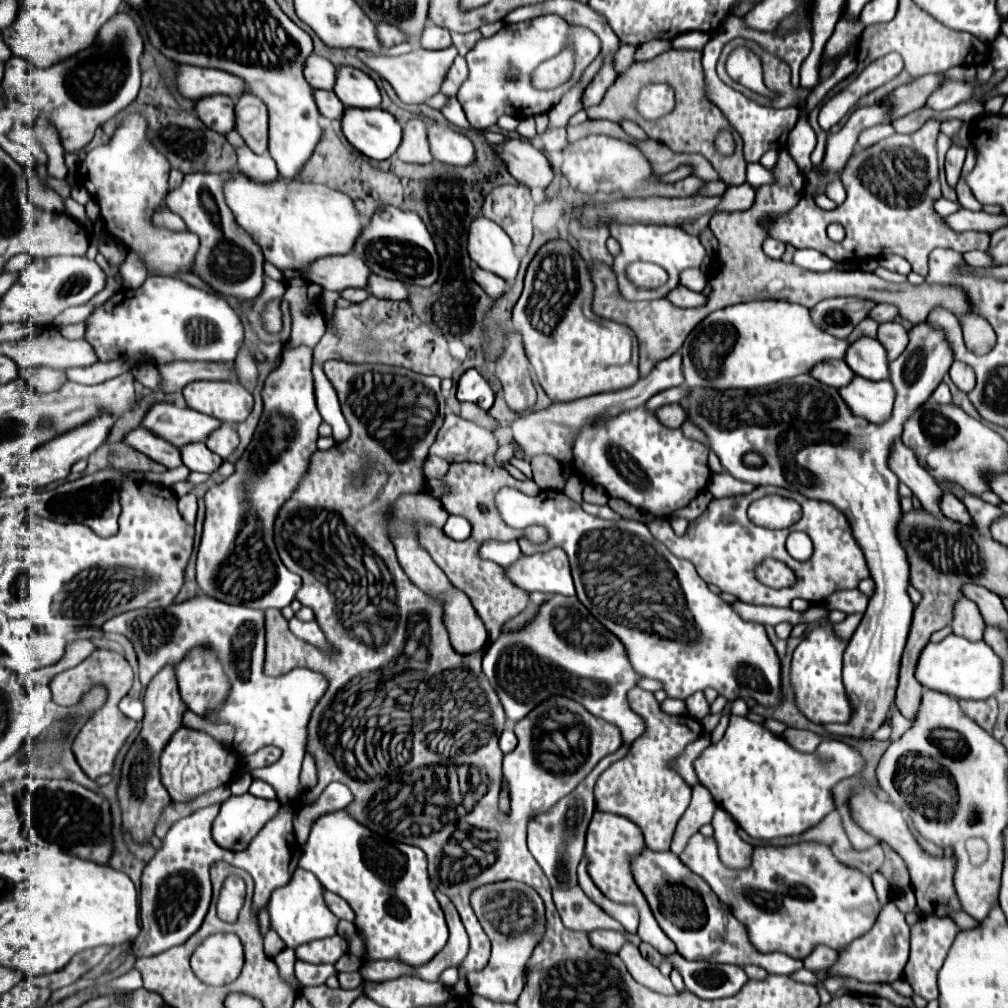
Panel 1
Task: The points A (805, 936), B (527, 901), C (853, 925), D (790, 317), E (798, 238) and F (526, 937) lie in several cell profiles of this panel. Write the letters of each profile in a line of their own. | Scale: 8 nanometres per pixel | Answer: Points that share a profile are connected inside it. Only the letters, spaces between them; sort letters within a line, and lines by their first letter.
A C
B F
D
E

